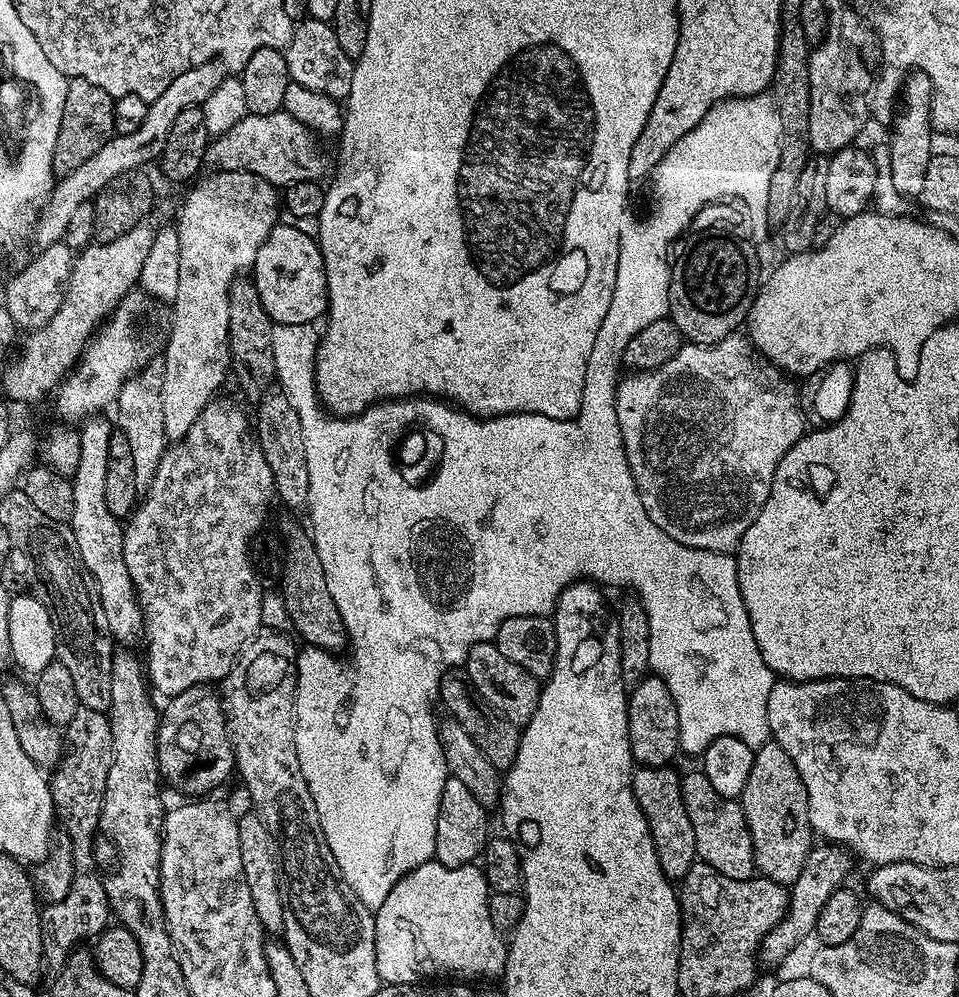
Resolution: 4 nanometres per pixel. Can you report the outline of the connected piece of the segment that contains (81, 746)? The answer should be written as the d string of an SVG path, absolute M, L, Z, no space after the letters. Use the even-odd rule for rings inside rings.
M80 706L64 729L65 753L50 778L52 802L57 819L63 820L63 831L68 833L74 853L82 856L89 841L80 840L80 829L88 826L88 810L98 812L105 796L107 775L113 761L113 734L105 713Z

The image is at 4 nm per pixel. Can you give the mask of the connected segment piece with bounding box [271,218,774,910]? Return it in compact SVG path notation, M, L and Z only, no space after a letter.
M628 218L620 226L620 249L618 250L618 274L614 282L614 294L610 298L610 310L606 310L606 318L602 318L602 326L598 326L598 338L594 338L594 350L590 350L590 362L586 366L586 378L584 379L584 389L582 390L582 402L580 403L580 415L575 420L555 420L554 418L546 418L539 416L533 412L510 412L506 416L489 416L487 418L477 418L470 412L465 412L459 406L453 406L451 403L445 402L440 398L389 398L381 400L379 404L371 404L365 412L359 412L356 416L347 418L333 418L322 407L316 394L316 345L318 343L317 329L311 324L303 324L302 326L286 326L285 324L273 324L273 337L271 346L273 347L274 366L276 367L275 379L278 381L279 391L284 393L284 397L290 402L290 406L294 410L294 414L298 414L298 422L302 422L302 442L306 446L306 470L310 470L310 498L308 499L308 507L306 515L312 523L310 527L310 535L316 549L318 550L318 558L322 558L322 570L326 574L326 590L330 590L330 598L334 598L334 606L338 606L338 614L342 618L342 622L348 631L348 643L350 645L350 653L352 657L348 661L336 660L335 655L326 655L323 648L314 648L304 646L299 649L296 658L296 753L298 754L298 766L302 766L302 774L306 778L306 786L310 790L310 794L314 798L314 806L318 810L318 818L320 825L324 831L326 842L330 846L330 854L334 854L334 863L336 863L336 871L339 879L342 881L343 887L355 898L362 906L370 909L377 909L382 906L382 902L386 902L386 894L390 894L390 890L394 890L394 886L408 872L412 872L418 866L422 866L426 861L433 859L436 855L434 850L434 834L438 830L438 806L442 802L442 786L446 786L446 782L450 779L446 758L443 754L443 746L440 744L440 729L438 727L438 717L432 713L432 707L438 704L440 699L440 683L444 675L451 668L458 668L463 665L464 660L470 654L470 650L478 642L495 641L496 631L498 626L502 626L502 622L506 622L506 618L514 618L515 616L548 616L555 613L556 603L558 598L564 593L564 589L577 582L595 582L597 585L605 586L604 584L613 584L616 588L633 588L635 595L638 597L641 604L646 610L646 618L650 622L650 669L654 670L655 675L662 677L666 682L666 686L670 690L670 694L674 698L674 706L678 710L678 726L680 727L680 752L699 757L708 747L710 742L714 742L723 736L733 736L742 742L746 742L746 746L752 749L761 748L766 743L769 743L772 731L770 730L770 718L766 718L766 702L770 702L770 690L774 683L774 674L770 670L770 666L766 666L766 662L762 658L762 654L758 650L758 642L754 642L754 630L750 626L750 618L746 614L746 606L742 602L742 590L738 586L738 570L736 569L735 555L726 552L711 552L710 550L698 550L686 546L682 542L678 542L674 538L670 538L670 534L666 534L666 530L662 530L658 526L654 526L654 522L650 522L650 514L646 514L646 506L642 506L642 498L636 489L636 480L632 476L632 471L628 465L626 458L626 450L622 442L622 430L619 429L618 415L615 409L616 387L621 379L622 361L624 359L624 351L626 346L630 346L630 338L634 338L634 334L638 334L638 330L642 330L646 326L650 326L650 322L658 322L668 316L668 289L670 281L668 281L668 253L673 247L674 242L666 242L672 240L671 236L666 236L664 230L658 226L656 232L650 234L642 234L636 226L642 226L642 219Z

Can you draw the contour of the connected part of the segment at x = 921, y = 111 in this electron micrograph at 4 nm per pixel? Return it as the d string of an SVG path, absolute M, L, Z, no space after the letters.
M913 71L903 81L900 109L895 115L890 131L892 131L892 136L889 136L888 143L891 157L891 189L894 188L902 196L919 198L922 194L922 181L926 179L926 166L934 155L934 149L932 149L932 136L934 137L932 127L932 83L926 73Z

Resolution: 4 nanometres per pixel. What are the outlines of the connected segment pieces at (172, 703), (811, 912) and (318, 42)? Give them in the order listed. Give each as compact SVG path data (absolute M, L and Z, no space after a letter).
M207 684L190 686L190 690L182 690L182 694L171 697L171 699L165 703L168 705L166 705L165 708L162 708L162 711L159 713L160 725L156 731L156 761L160 767L160 775L162 777L163 783L167 785L167 787L169 784L170 787L177 788L177 790L180 792L185 792L185 794L188 795L185 797L188 798L204 798L209 794L215 793L212 791L214 791L215 788L218 787L228 775L233 775L234 769L236 767L236 759L232 753L232 738L228 735L228 721L224 715L224 710L222 707L222 696L221 693L217 691L217 689L216 692L214 689L215 687L209 686Z
M820 842L813 847L806 858L806 866L802 866L802 874L791 884L788 894L788 910L784 917L774 925L770 934L760 944L759 959L768 964L776 964L784 960L800 944L803 936L813 935L818 914L822 914L822 906L830 902L830 894L841 891L844 879L852 868L853 853L849 849L831 842Z
M311 18L299 21L293 27L292 37L283 54L291 83L306 86L318 94L326 94L337 102L347 101L354 61L348 57L346 50L342 50L342 46L338 46L335 27L329 21Z

